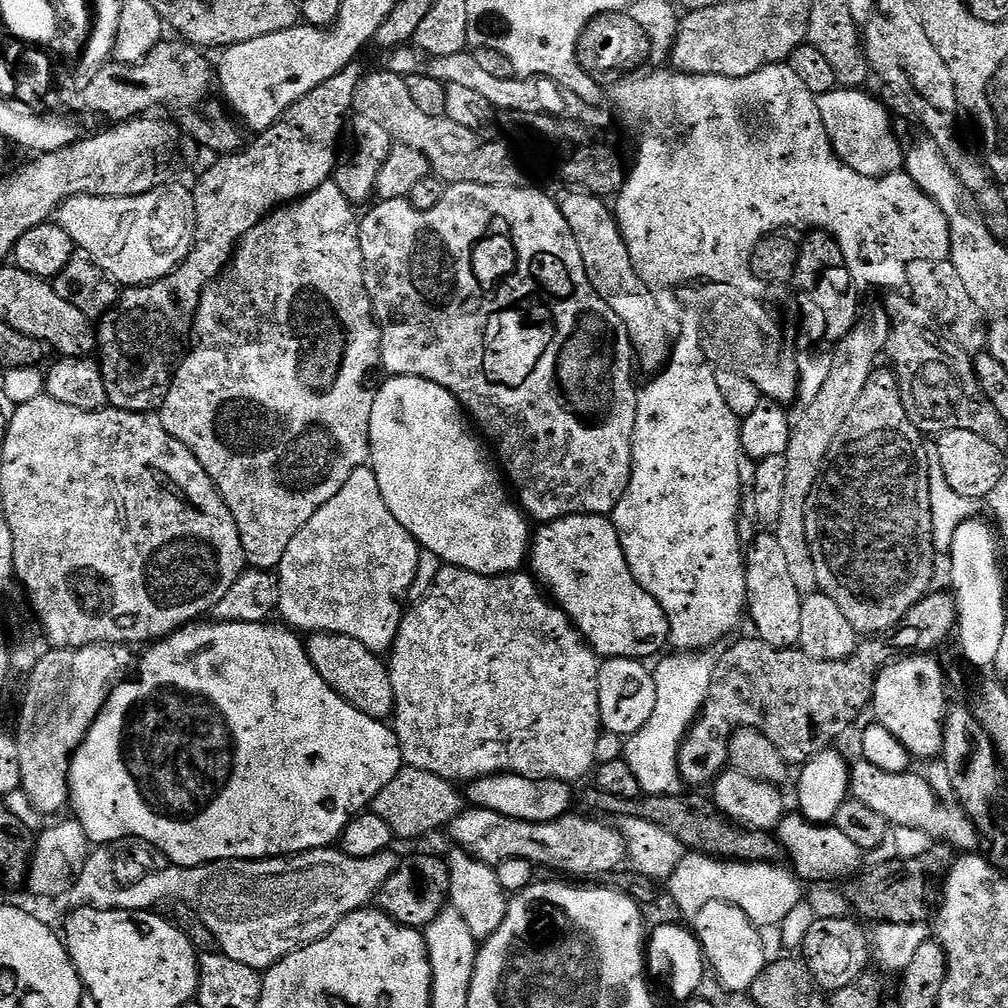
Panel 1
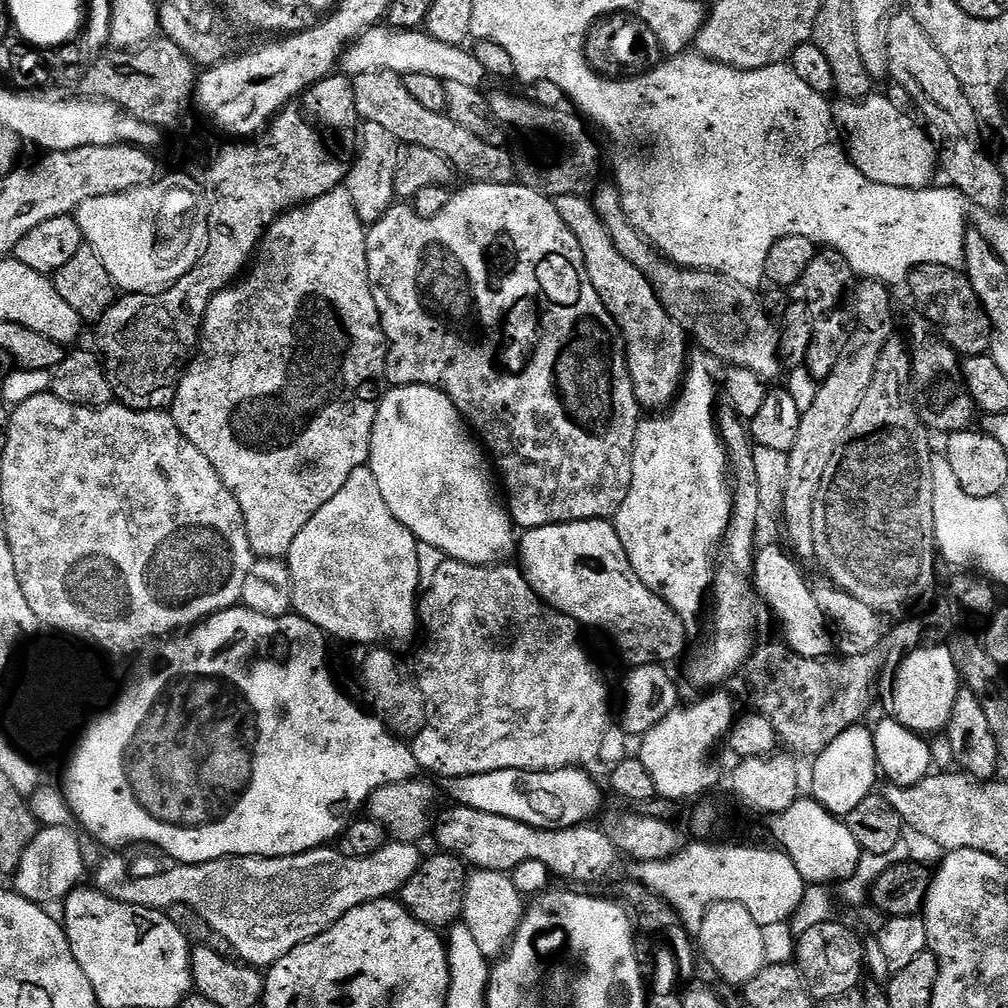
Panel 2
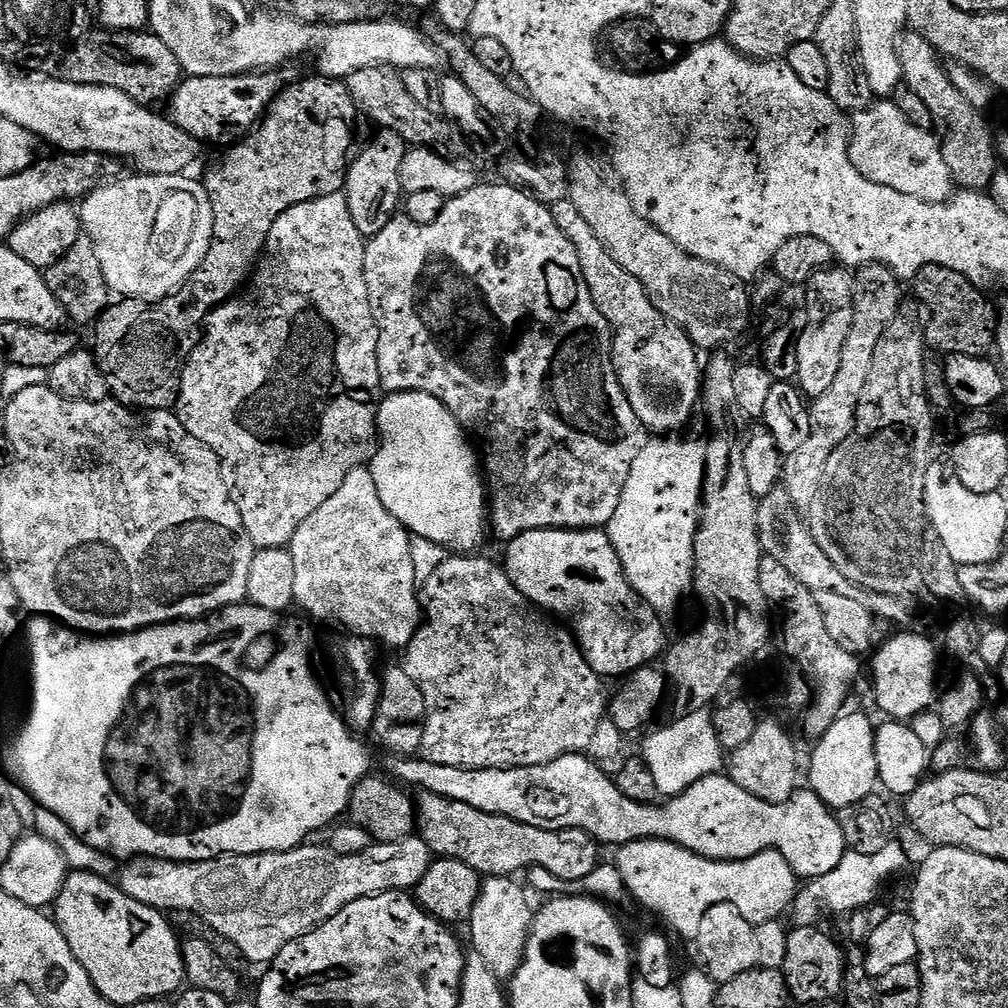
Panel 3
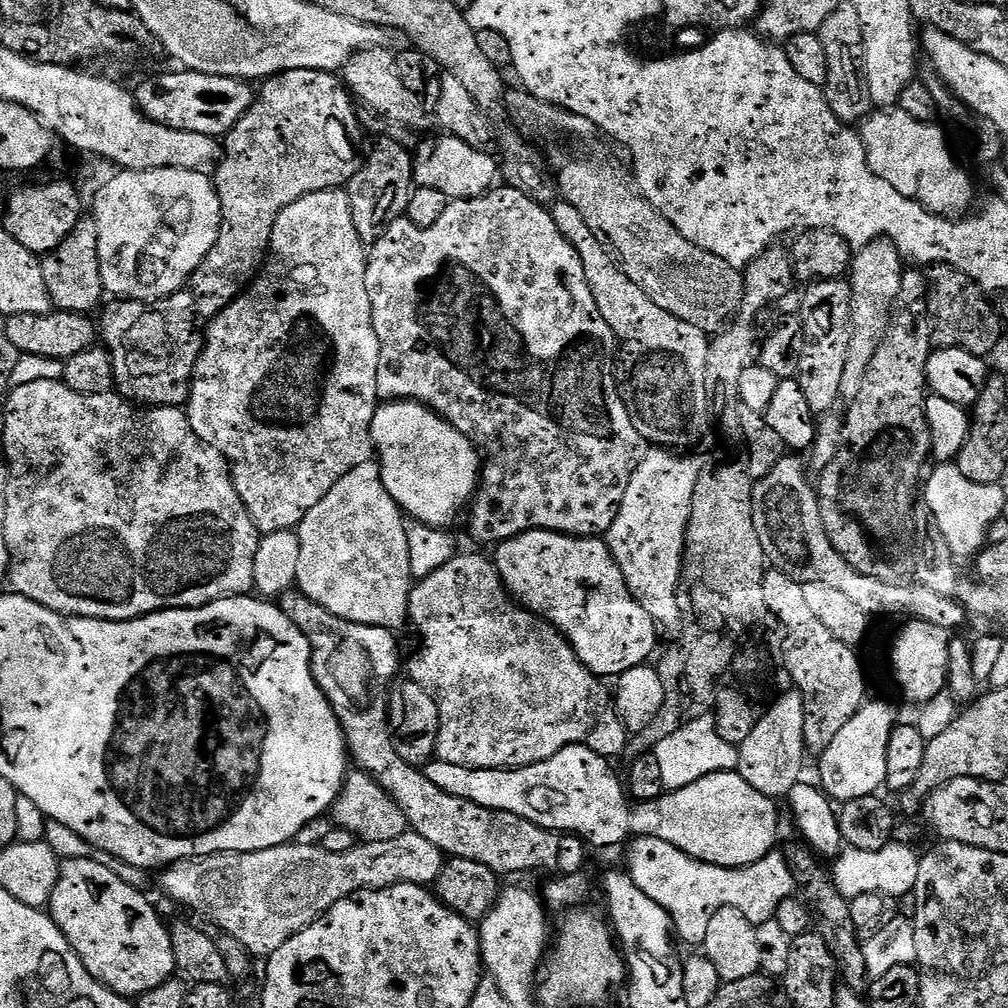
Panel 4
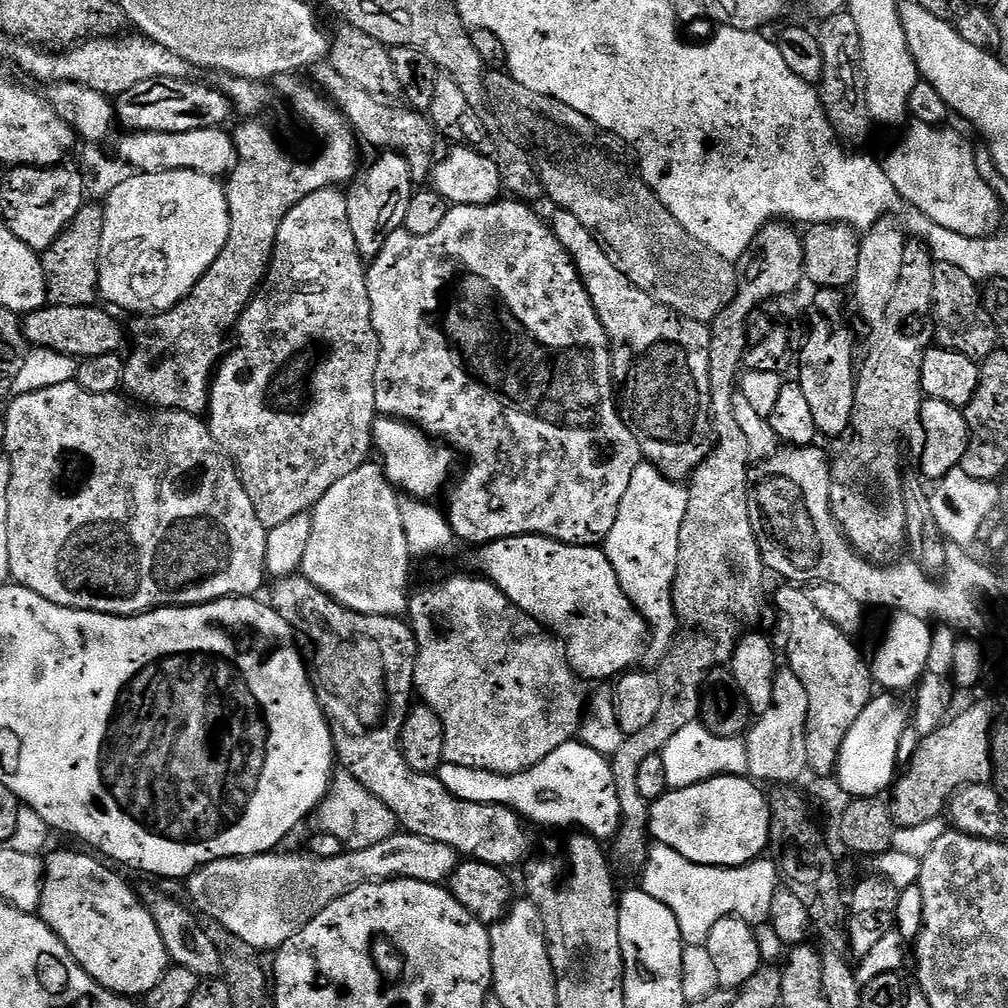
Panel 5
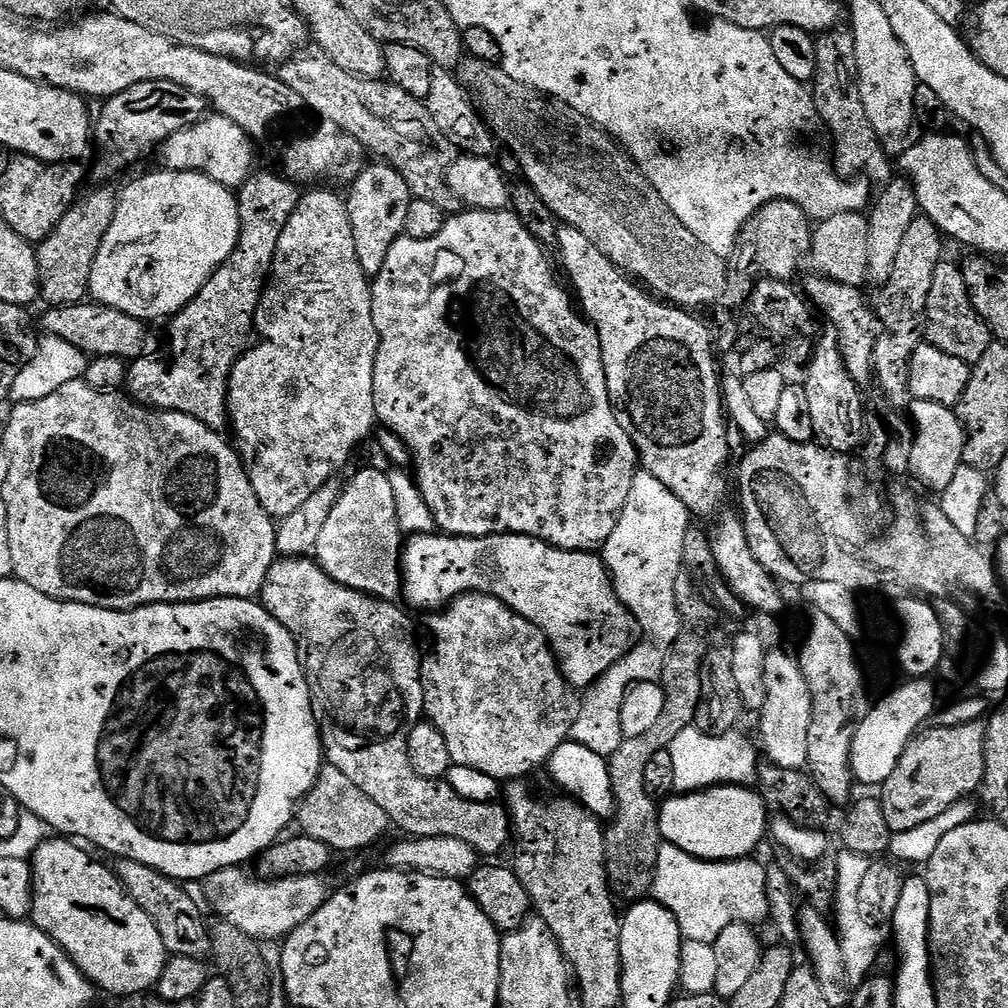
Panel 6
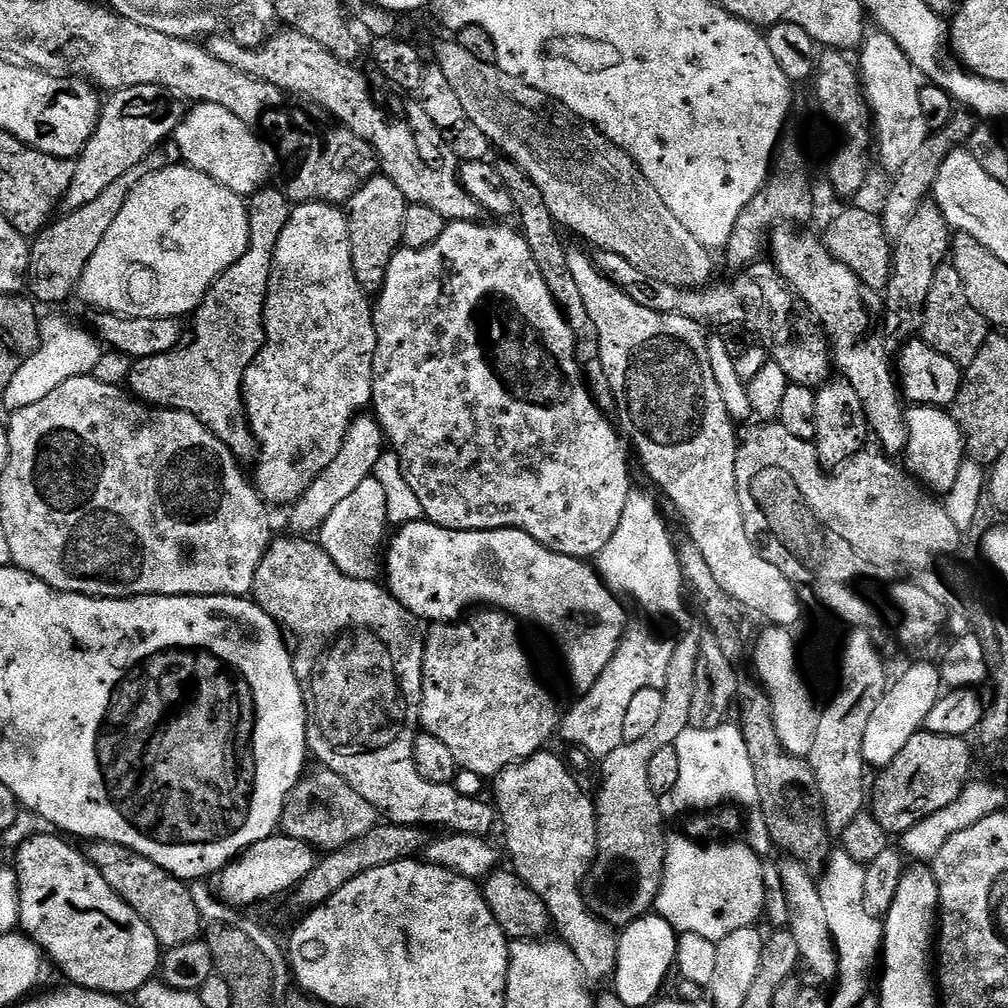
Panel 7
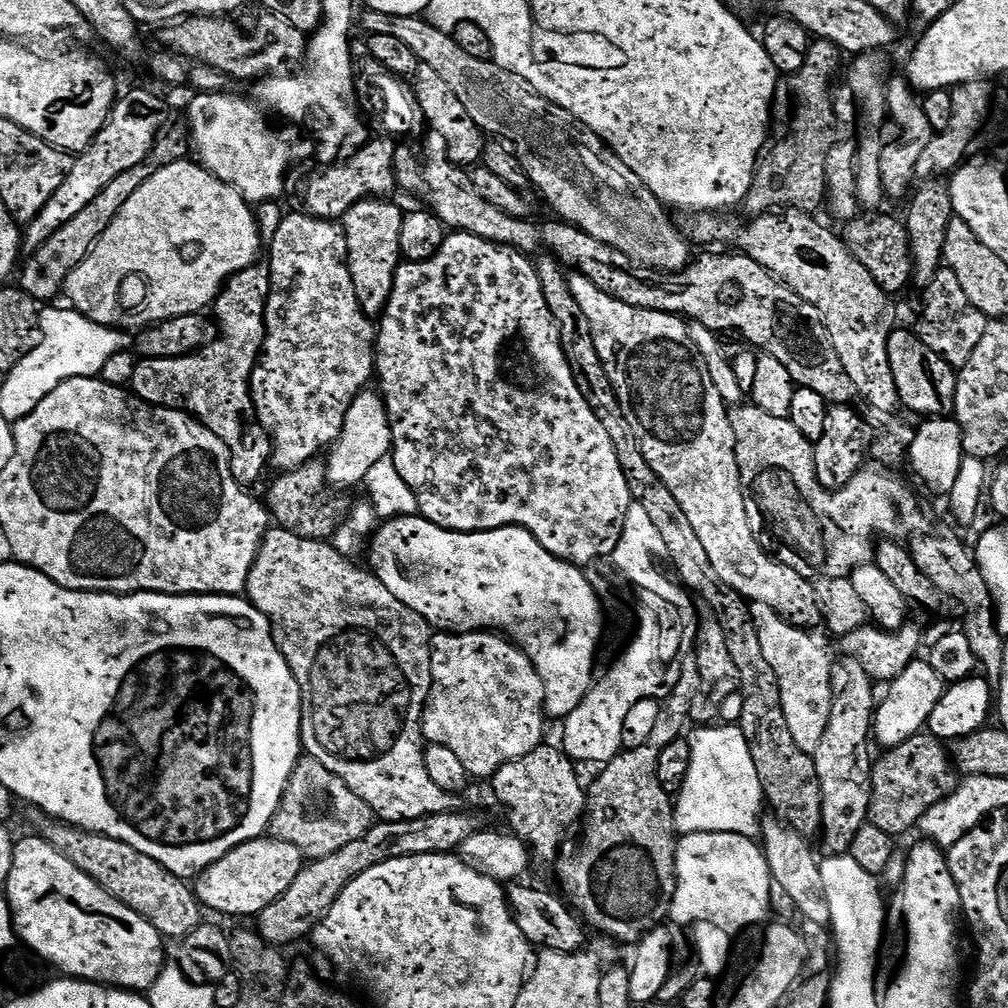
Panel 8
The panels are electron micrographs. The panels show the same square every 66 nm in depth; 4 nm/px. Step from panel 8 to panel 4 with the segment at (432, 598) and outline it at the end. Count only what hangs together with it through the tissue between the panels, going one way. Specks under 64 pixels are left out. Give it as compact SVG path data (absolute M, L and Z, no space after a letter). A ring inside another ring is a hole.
M523 532L495 545L494 563L505 588L523 607L549 620L568 639L574 654L597 678L619 678L626 670L647 665L656 648L657 620L629 592L620 563L600 538L564 536L560 532Z

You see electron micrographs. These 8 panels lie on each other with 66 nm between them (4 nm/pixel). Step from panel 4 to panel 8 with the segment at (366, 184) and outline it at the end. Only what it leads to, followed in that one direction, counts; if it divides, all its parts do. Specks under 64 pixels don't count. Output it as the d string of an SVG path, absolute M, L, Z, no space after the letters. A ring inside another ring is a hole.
M388 198L363 200L350 206L348 213L342 217L350 278L354 282L354 290L358 294L360 303L369 314L387 309L388 299L394 290L394 278L402 263L400 243L402 222L406 212L398 205L391 204L392 202Z

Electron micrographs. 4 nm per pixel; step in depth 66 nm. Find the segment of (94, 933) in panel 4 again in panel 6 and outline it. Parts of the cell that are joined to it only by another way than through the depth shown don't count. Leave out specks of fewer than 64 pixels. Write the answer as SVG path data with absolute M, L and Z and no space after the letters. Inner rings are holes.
M48 838L31 856L32 911L31 923L41 928L55 944L76 964L76 968L91 980L101 993L113 992L116 996L136 996L139 992L155 989L159 976L168 963L169 950L158 934L158 926L150 922L146 910L130 898L120 884L115 871L99 864L91 851L83 852L79 843L68 838Z

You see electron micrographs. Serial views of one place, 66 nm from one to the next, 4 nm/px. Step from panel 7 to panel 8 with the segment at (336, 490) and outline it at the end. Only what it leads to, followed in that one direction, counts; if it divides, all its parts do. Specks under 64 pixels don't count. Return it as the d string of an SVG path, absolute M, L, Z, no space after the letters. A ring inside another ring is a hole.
M365 390L354 398L346 414L342 434L327 453L326 467L329 481L340 488L363 485L366 474L377 462L382 462L392 451L392 419L388 416L388 406L383 395L376 390Z

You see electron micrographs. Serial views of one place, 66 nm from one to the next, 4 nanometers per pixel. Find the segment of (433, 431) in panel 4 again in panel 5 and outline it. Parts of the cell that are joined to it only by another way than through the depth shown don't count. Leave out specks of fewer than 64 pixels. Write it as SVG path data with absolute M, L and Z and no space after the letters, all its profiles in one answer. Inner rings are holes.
M391 418L376 419L372 427L372 442L378 456L380 452L379 459L382 461L388 481L401 493L408 492L404 494L428 502L436 498L432 496L445 491L444 483L448 480L448 471L452 468L454 455L453 449L447 443L437 442L427 432L423 432L407 420Z

